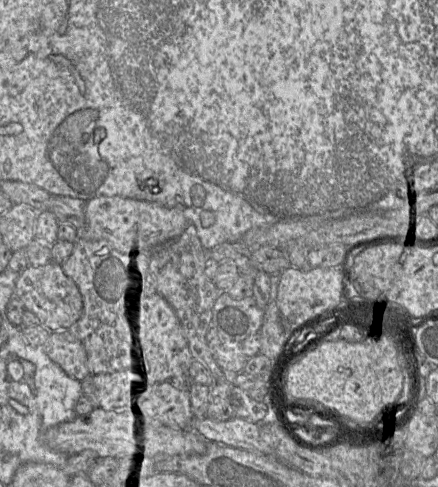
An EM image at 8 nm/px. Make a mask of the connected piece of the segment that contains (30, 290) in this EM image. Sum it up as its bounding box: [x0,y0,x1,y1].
[15,262,83,331]

